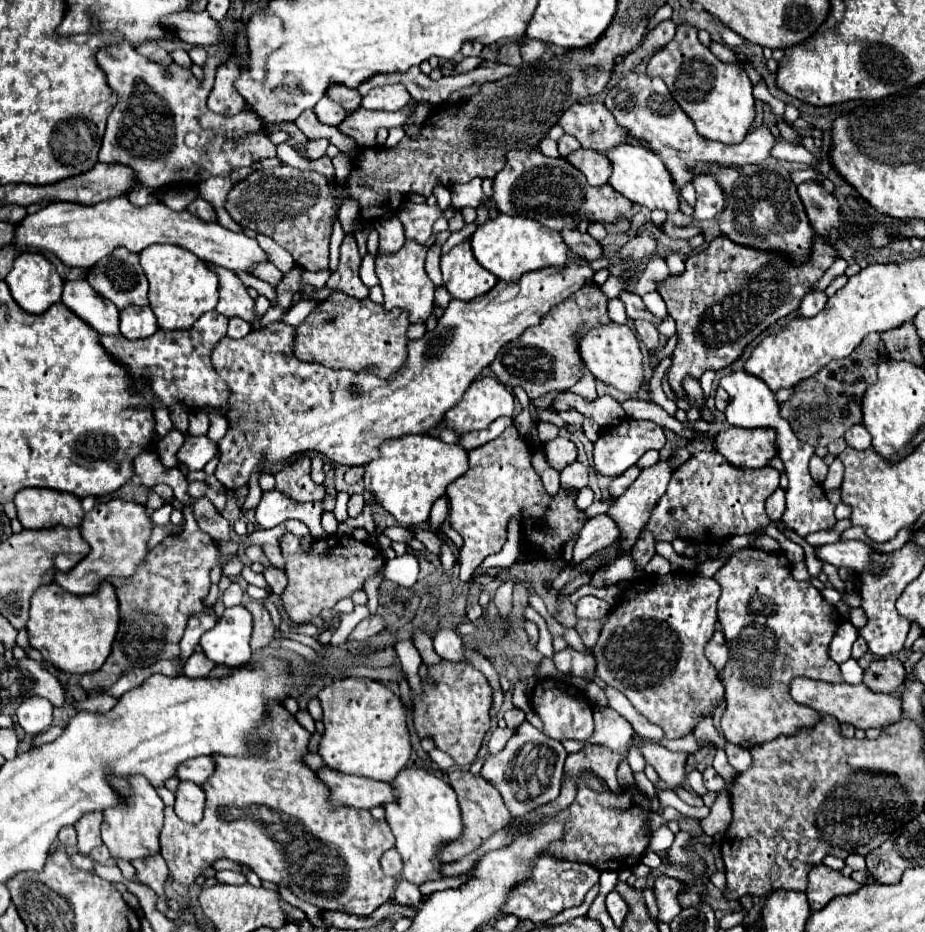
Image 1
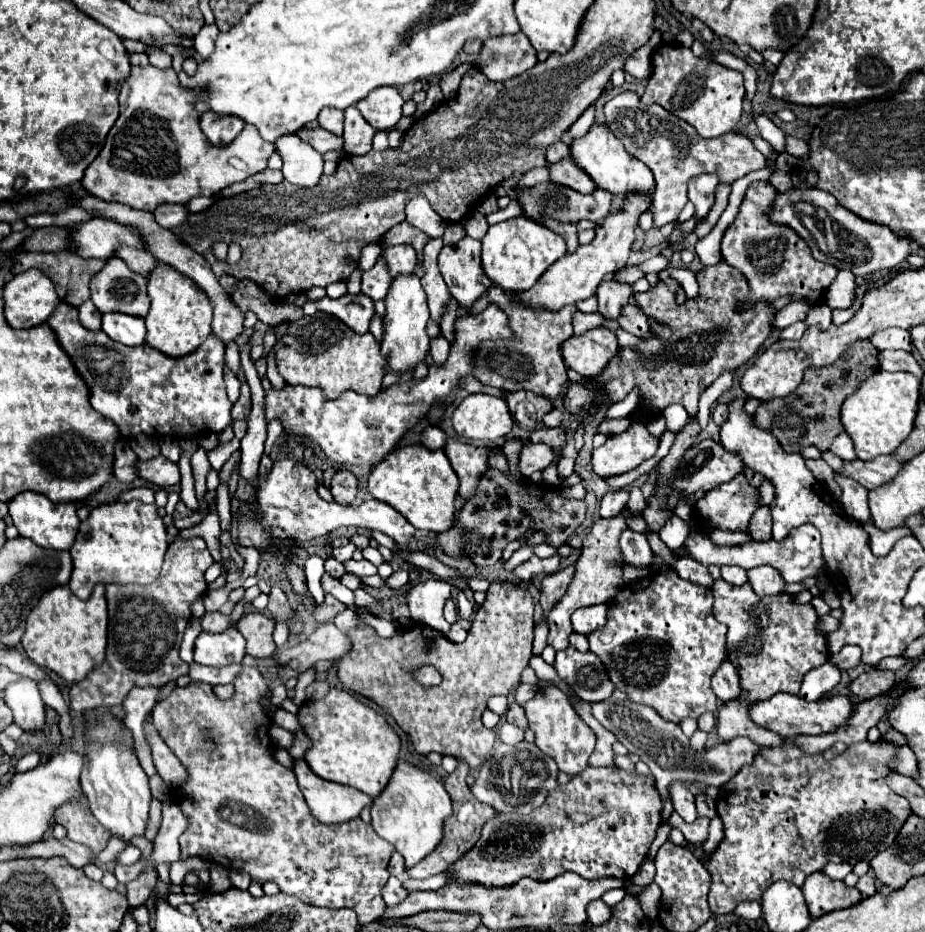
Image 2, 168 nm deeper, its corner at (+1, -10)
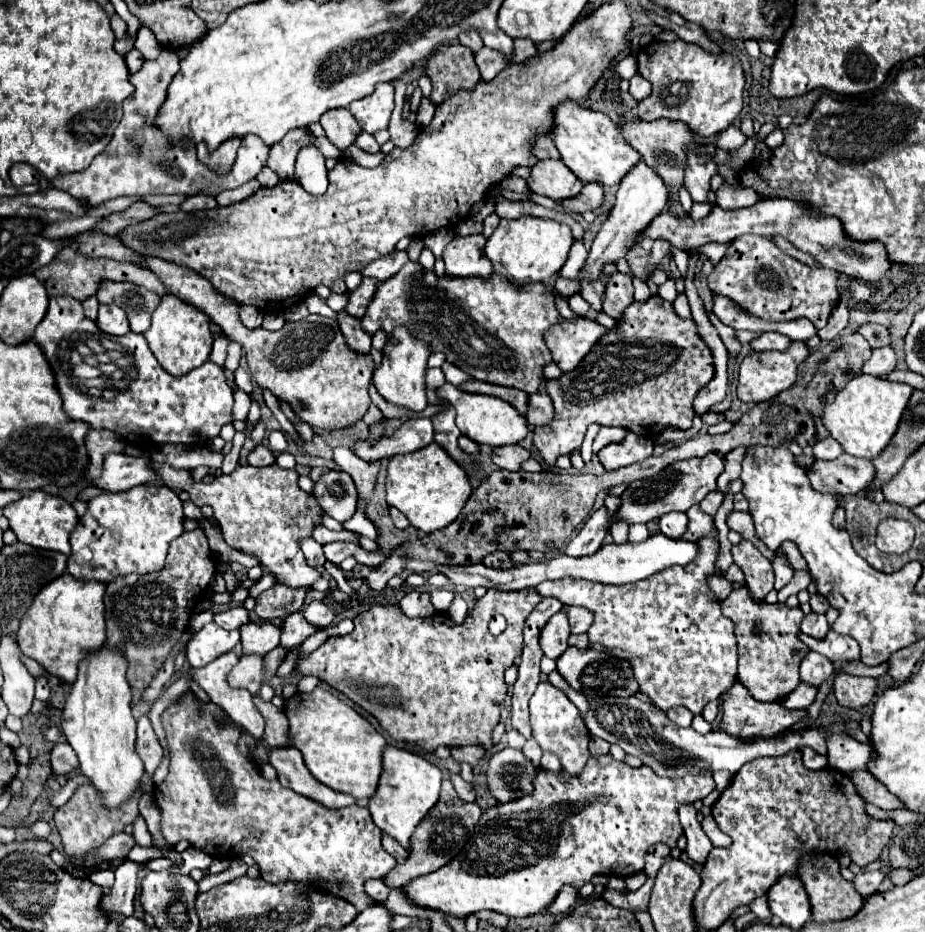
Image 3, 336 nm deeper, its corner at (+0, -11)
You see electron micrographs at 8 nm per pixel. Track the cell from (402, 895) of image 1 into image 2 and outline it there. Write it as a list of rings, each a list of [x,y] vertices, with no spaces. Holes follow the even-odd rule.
[[[391,877],[383,889],[383,899],[389,907],[401,903],[401,899],[405,899],[409,895],[409,891],[403,887],[403,883],[397,877]]]

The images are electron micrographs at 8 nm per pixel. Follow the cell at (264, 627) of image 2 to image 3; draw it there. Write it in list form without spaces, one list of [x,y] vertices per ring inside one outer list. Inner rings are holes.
[[[266,620],[248,622],[240,628],[240,644],[244,654],[266,656],[270,650],[278,646],[278,640],[280,640],[280,628]]]

